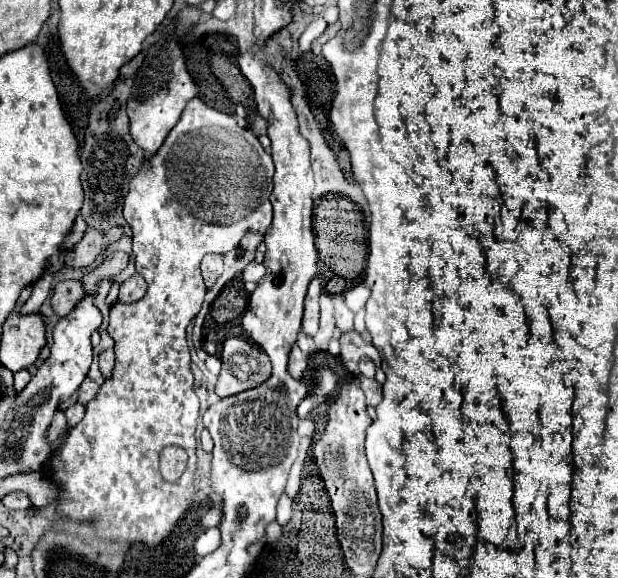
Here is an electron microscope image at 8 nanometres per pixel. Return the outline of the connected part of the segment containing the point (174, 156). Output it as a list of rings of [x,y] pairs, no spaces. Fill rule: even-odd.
[[[194,97],[188,101],[178,125],[166,137],[160,153],[130,181],[124,217],[132,227],[136,271],[146,279],[148,289],[146,295],[134,303],[114,303],[110,307],[108,333],[114,339],[116,353],[112,375],[88,403],[84,419],[68,429],[62,447],[40,467],[42,475],[60,487],[56,499],[58,511],[72,521],[88,523],[104,543],[160,545],[198,493],[194,485],[197,467],[194,433],[200,403],[192,387],[186,327],[200,311],[206,295],[200,261],[206,253],[216,251],[224,255],[236,249],[246,231],[266,233],[272,221],[272,205],[268,199],[272,193],[272,177],[272,157],[264,151],[256,135],[238,127],[232,115],[216,111]],[[168,445],[178,445],[188,453],[188,467],[176,483],[164,481],[158,471],[158,455]]]

